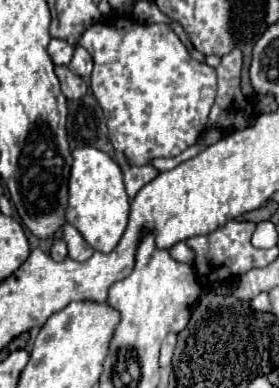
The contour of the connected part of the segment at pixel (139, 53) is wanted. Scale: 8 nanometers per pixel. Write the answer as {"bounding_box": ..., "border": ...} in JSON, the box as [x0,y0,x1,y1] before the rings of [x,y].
{"bounding_box":[77,16,217,166],"border":[[[121,16],[113,22],[89,26],[77,40],[77,46],[83,46],[93,58],[93,96],[103,108],[113,148],[121,150],[131,166],[151,164],[153,158],[175,158],[199,140],[207,128],[207,118],[217,92],[215,68],[193,60],[169,24],[147,24],[133,16]]]}

